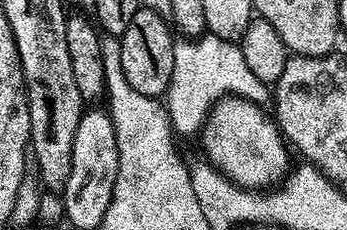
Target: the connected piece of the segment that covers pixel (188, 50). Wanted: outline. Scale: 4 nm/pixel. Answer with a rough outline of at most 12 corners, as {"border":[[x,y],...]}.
{"border":[[211,33],[174,45],[163,98],[196,135],[220,98],[270,101],[238,43]]}

